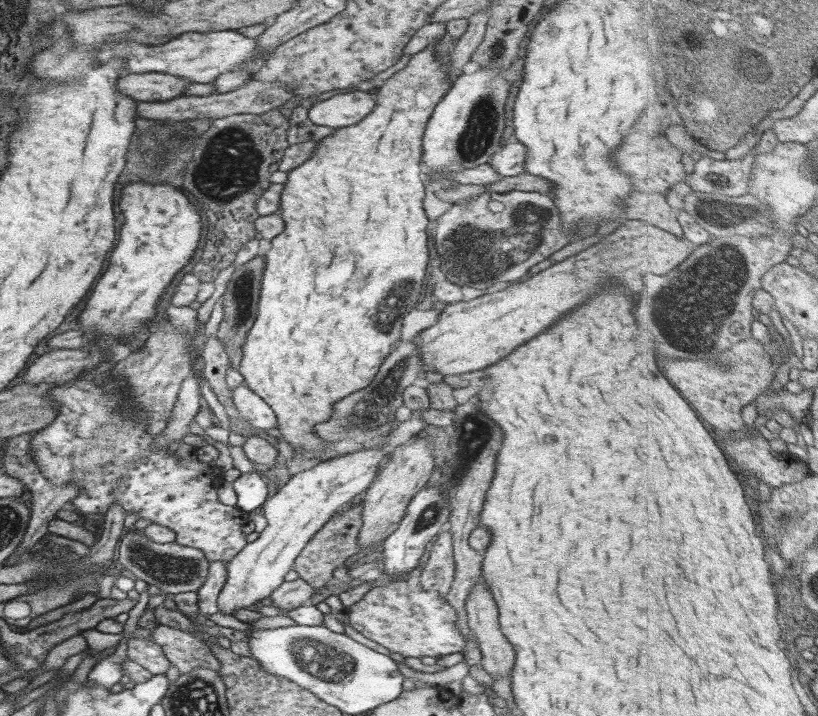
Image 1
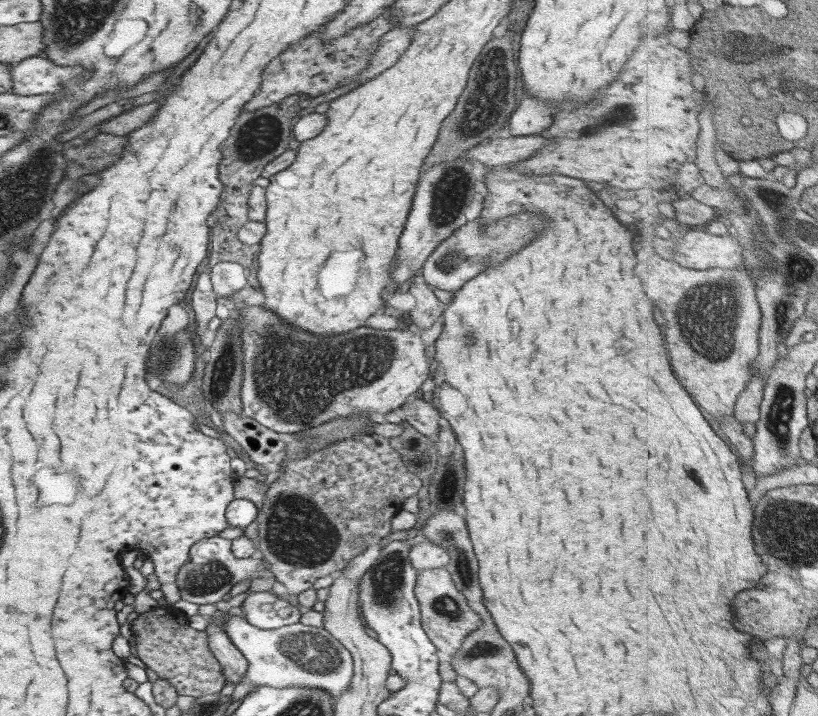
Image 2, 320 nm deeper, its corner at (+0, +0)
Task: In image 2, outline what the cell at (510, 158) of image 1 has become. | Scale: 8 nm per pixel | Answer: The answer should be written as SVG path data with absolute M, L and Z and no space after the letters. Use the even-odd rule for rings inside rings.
M526 94L505 125L511 136L537 135L551 124L551 113L552 108L547 102L539 102Z

